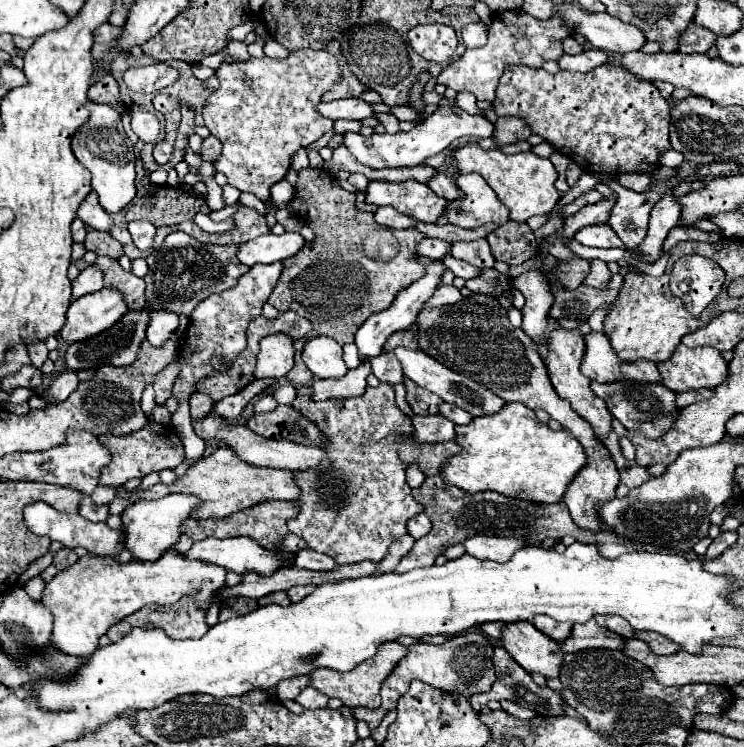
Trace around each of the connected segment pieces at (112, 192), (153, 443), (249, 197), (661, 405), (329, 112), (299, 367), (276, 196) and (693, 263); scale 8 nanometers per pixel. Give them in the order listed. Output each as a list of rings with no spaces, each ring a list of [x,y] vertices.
[[[88,103],[88,109],[90,109],[90,119],[74,133],[72,151],[76,159],[92,173],[92,189],[98,193],[102,209],[108,213],[118,213],[136,195],[134,147],[122,129],[120,113],[116,109],[98,103]]]
[[[148,421],[148,425],[140,431],[128,433],[124,437],[116,437],[116,435],[104,435],[98,437],[98,441],[110,451],[112,461],[110,465],[106,465],[102,469],[100,475],[100,483],[102,485],[114,485],[120,487],[124,485],[128,479],[142,479],[154,471],[162,471],[162,469],[174,469],[184,461],[184,445],[180,441],[180,437],[176,435],[174,427],[170,425],[160,425],[156,421]]]
[[[242,193],[242,195],[240,195],[240,203],[266,215],[266,205],[264,205],[264,201],[260,201],[260,199],[258,199],[256,195],[252,195],[252,193]]]
[[[592,381],[592,391],[606,401],[606,407],[610,409],[610,413],[630,431],[630,429],[638,429],[644,437],[648,439],[660,439],[664,437],[674,421],[680,415],[680,409],[676,405],[676,393],[672,389],[668,389],[664,383],[638,383],[638,381],[614,381],[614,383],[598,383]]]
[[[336,99],[330,103],[320,103],[320,113],[328,119],[356,119],[362,121],[366,117],[374,117],[374,109],[364,99]]]
[[[300,339],[300,341],[294,342],[294,367],[292,367],[292,369],[288,371],[288,375],[286,375],[286,379],[288,379],[290,383],[294,383],[296,387],[300,387],[300,385],[308,385],[308,383],[312,381],[312,377],[310,377],[310,369],[308,369],[302,361],[302,351],[305,342],[305,339]]]
[[[283,179],[270,188],[270,195],[273,201],[280,205],[294,197],[295,189],[286,179]]]
[[[700,255],[680,257],[670,273],[670,289],[692,313],[702,309],[716,297],[724,283],[724,271],[710,259]]]

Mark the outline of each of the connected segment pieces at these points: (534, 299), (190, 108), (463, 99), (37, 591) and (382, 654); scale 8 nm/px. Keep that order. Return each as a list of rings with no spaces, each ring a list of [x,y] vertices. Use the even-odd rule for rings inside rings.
[[[540,265],[540,267],[536,267],[536,269],[528,271],[528,273],[518,275],[514,279],[514,287],[526,299],[524,309],[522,309],[522,315],[524,315],[522,329],[536,345],[542,345],[540,339],[546,333],[548,309],[552,305],[552,293],[550,293],[550,287],[548,287],[548,275]]]
[[[168,61],[168,65],[178,69],[180,77],[172,85],[158,93],[170,95],[170,97],[180,101],[182,123],[178,127],[178,161],[182,161],[184,151],[188,147],[188,137],[194,133],[194,115],[202,111],[204,99],[210,95],[210,91],[202,89],[202,83],[192,75],[188,63],[184,63],[184,61]]]
[[[466,91],[458,92],[456,97],[456,103],[458,107],[472,115],[485,115],[484,112],[477,107],[477,99],[471,93],[468,93]]]
[[[38,575],[38,577],[32,577],[32,579],[24,585],[24,591],[28,593],[30,599],[40,601],[40,597],[42,597],[42,593],[44,593],[44,587],[46,587],[46,583],[44,583],[44,581],[40,579],[40,575]]]
[[[398,641],[384,643],[384,647],[380,647],[380,651],[372,659],[360,663],[356,669],[352,669],[348,673],[338,673],[338,671],[332,671],[332,669],[316,669],[316,671],[312,671],[310,673],[312,675],[312,687],[316,687],[318,691],[324,691],[328,697],[342,699],[342,703],[348,705],[348,707],[378,709],[380,707],[380,687],[382,687],[384,679],[396,667],[396,663],[402,657],[406,657],[406,653],[408,653],[408,647],[404,647]]]

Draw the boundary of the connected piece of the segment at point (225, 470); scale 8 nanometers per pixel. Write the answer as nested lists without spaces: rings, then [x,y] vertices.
[[[230,447],[216,449],[212,455],[202,457],[196,465],[192,465],[184,477],[174,481],[172,485],[154,485],[146,491],[140,491],[138,499],[160,499],[168,493],[190,493],[200,499],[204,499],[200,511],[196,511],[196,519],[208,519],[208,517],[228,517],[236,511],[248,509],[252,505],[270,501],[270,499],[282,499],[282,501],[298,501],[300,499],[300,487],[294,481],[294,473],[288,469],[270,469],[270,467],[254,467],[242,461]]]

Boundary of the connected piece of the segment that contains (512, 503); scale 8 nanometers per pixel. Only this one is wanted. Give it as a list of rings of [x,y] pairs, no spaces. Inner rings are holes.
[[[442,467],[436,475],[426,477],[426,481],[418,489],[412,491],[414,499],[424,505],[424,513],[432,521],[432,531],[428,535],[424,535],[422,539],[418,539],[416,547],[408,555],[402,557],[402,561],[398,563],[398,573],[406,573],[406,571],[412,571],[418,567],[432,567],[438,553],[444,553],[444,549],[450,545],[462,543],[470,535],[516,537],[516,539],[522,539],[526,545],[540,543],[548,537],[562,539],[564,535],[572,535],[580,543],[598,543],[600,553],[604,557],[620,557],[620,555],[630,553],[634,549],[644,551],[642,545],[628,543],[626,539],[616,539],[616,535],[612,535],[612,531],[608,531],[608,529],[590,533],[590,531],[576,527],[576,523],[570,517],[568,507],[562,501],[542,505],[542,503],[532,503],[532,501],[524,501],[524,499],[512,499],[512,497],[500,495],[496,491],[482,491],[482,493],[470,495],[468,491],[464,491],[460,487],[444,483],[440,473],[442,473]],[[438,547],[440,547],[440,551],[438,551]]]

